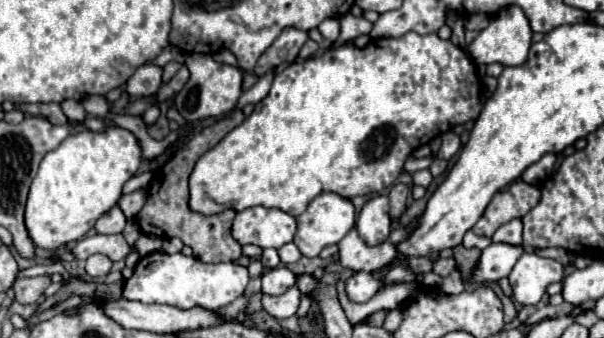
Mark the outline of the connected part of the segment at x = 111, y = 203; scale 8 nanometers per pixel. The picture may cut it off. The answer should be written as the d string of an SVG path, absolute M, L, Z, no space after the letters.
M117 125L103 131L79 131L69 135L55 151L47 153L31 183L25 225L31 241L47 251L79 241L95 221L117 205L125 181L141 165L141 147L137 137Z

